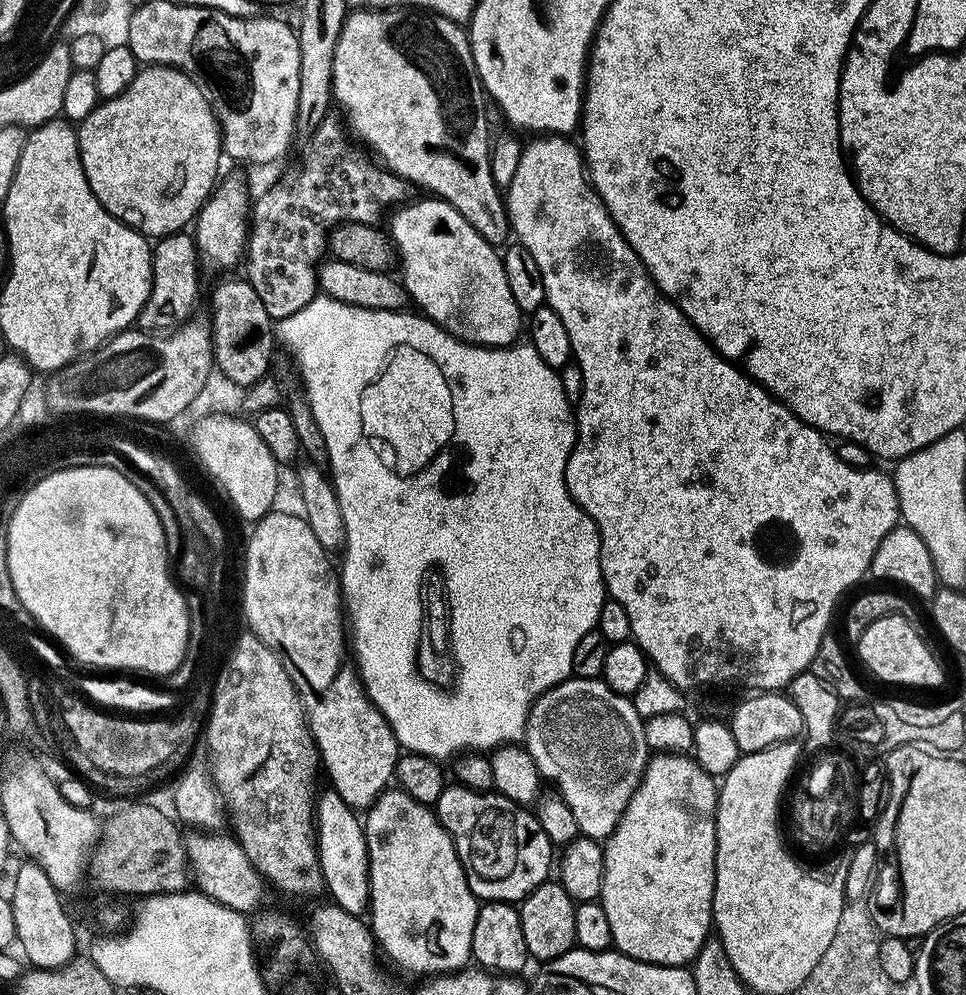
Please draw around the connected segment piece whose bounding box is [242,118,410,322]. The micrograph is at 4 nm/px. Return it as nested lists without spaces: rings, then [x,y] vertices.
[[[333,118],[324,119],[311,133],[308,141],[312,141],[308,144],[308,153],[304,156],[300,173],[289,184],[276,184],[273,188],[266,189],[257,200],[255,197],[251,205],[248,247],[244,250],[242,261],[243,275],[250,282],[250,286],[254,286],[258,298],[262,298],[262,306],[266,306],[266,314],[270,314],[274,322],[298,314],[302,306],[316,299],[318,269],[329,251],[328,238],[332,229],[344,223],[379,225],[379,220],[384,215],[385,219],[397,206],[409,203],[408,181],[389,172],[371,155],[363,156],[358,149],[352,148],[345,125],[341,121],[340,124]]]

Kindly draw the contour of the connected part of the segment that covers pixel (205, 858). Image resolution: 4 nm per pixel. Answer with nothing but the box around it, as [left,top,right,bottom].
[184,830,266,914]

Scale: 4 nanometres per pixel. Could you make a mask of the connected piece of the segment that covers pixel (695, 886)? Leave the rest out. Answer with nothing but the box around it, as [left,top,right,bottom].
[598,754,718,968]

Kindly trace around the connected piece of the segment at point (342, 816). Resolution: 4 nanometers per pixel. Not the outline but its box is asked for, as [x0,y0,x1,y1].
[314,791,370,917]

